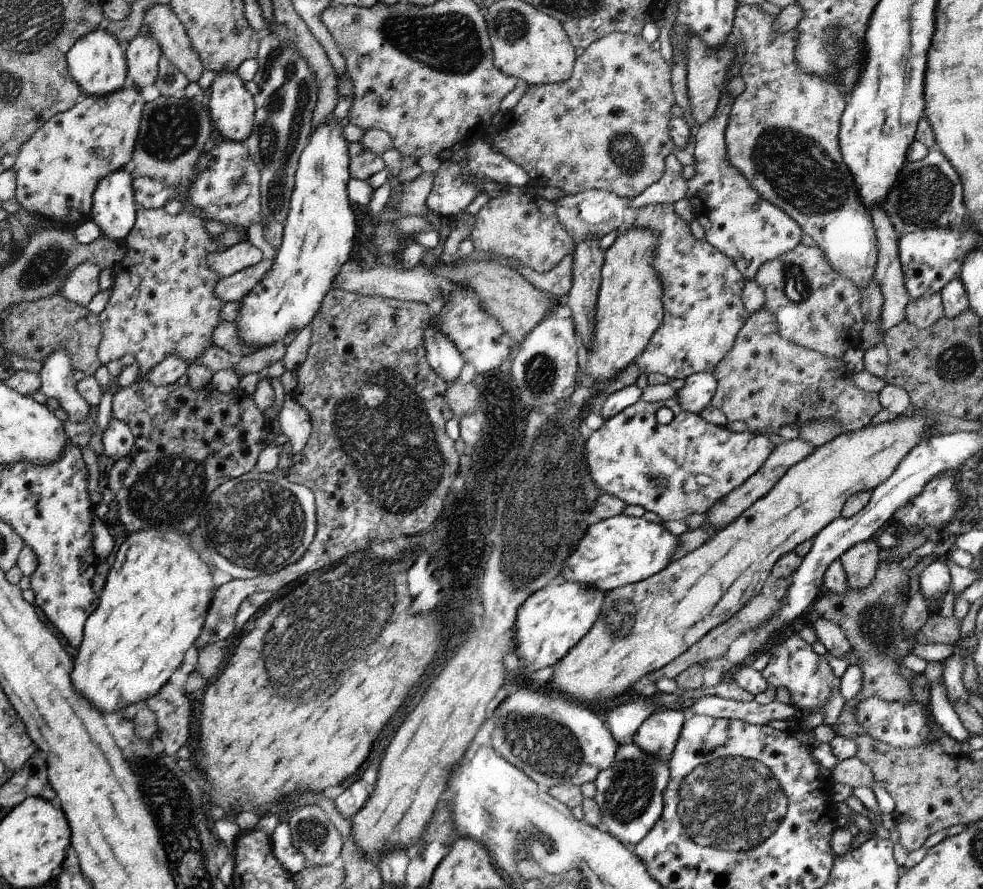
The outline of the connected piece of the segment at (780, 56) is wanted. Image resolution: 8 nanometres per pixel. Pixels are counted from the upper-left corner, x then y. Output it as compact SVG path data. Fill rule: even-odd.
M738 4L735 11L734 27L730 37L735 43L740 44L744 48L744 60L742 60L742 70L739 76L746 84L746 90L735 98L730 117L725 131L726 156L731 166L734 166L748 182L750 186L758 192L758 196L762 196L766 202L778 206L785 214L788 214L802 228L803 234L810 236L816 242L817 248L827 258L832 270L841 274L844 278L851 280L860 290L865 289L875 275L875 264L877 261L877 238L875 228L871 219L870 210L868 210L859 200L855 180L848 166L846 166L839 142L840 118L846 106L847 94L843 92L842 86L829 78L829 75L816 76L816 74L806 74L798 64L796 64L796 44L798 44L798 34L796 30L789 32L780 32L776 17L762 10L762 6L758 4Z

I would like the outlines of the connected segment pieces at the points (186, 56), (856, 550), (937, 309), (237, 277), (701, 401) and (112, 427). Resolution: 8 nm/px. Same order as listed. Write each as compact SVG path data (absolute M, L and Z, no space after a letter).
M156 4L152 8L148 8L145 12L144 23L148 24L150 33L154 36L156 42L161 47L163 56L166 56L186 78L188 82L199 82L202 72L204 72L203 63L200 56L196 54L196 50L192 48L190 44L190 36L184 29L184 24L176 17L176 14L171 10L169 6L162 6L162 4Z
M868 539L851 546L842 556L849 589L863 591L870 586L879 567L878 553L881 548L877 541Z
M940 293L911 300L905 308L905 319L919 329L927 329L944 316Z
M264 258L255 266L240 270L234 275L222 277L216 282L214 294L217 294L218 298L226 303L242 300L264 278L264 274L272 268L272 264L274 260Z
M696 372L685 379L684 386L678 390L677 402L686 410L698 414L711 404L717 390L713 372Z
M112 417L108 428L103 432L105 466L118 462L120 458L126 460L135 441L133 431L123 421Z

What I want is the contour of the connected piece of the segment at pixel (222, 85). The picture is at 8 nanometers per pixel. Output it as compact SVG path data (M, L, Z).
M222 70L210 89L210 118L226 141L245 142L253 134L256 100L237 72Z

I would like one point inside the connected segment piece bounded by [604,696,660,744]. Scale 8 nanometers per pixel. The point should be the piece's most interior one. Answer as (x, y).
(623, 721)

